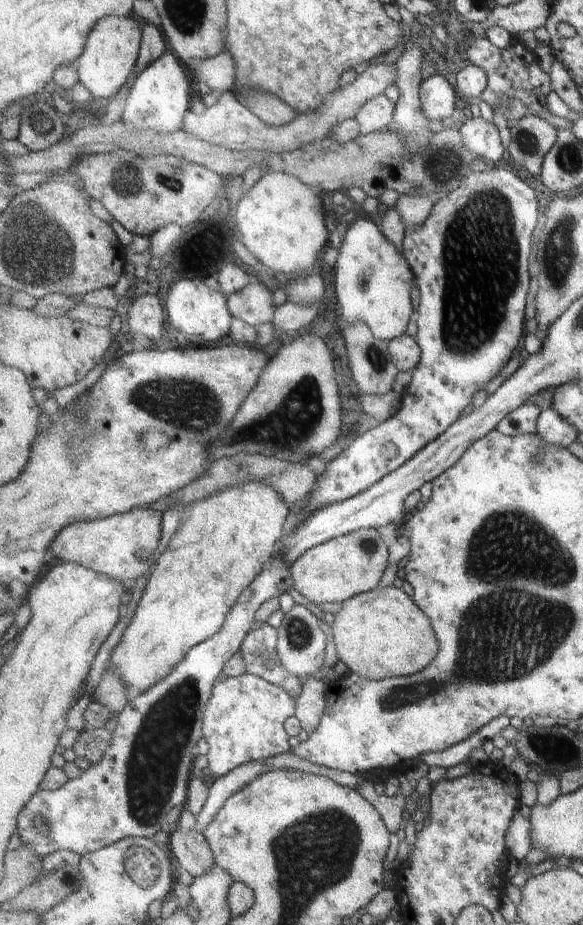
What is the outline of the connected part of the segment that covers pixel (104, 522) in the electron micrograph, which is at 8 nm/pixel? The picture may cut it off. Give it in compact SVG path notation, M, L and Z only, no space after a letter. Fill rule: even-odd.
M150 507L137 508L129 513L110 518L88 520L68 526L60 532L52 546L55 558L72 561L102 572L116 580L122 580L130 589L136 580L149 576L157 564L156 552L164 536L164 512Z

